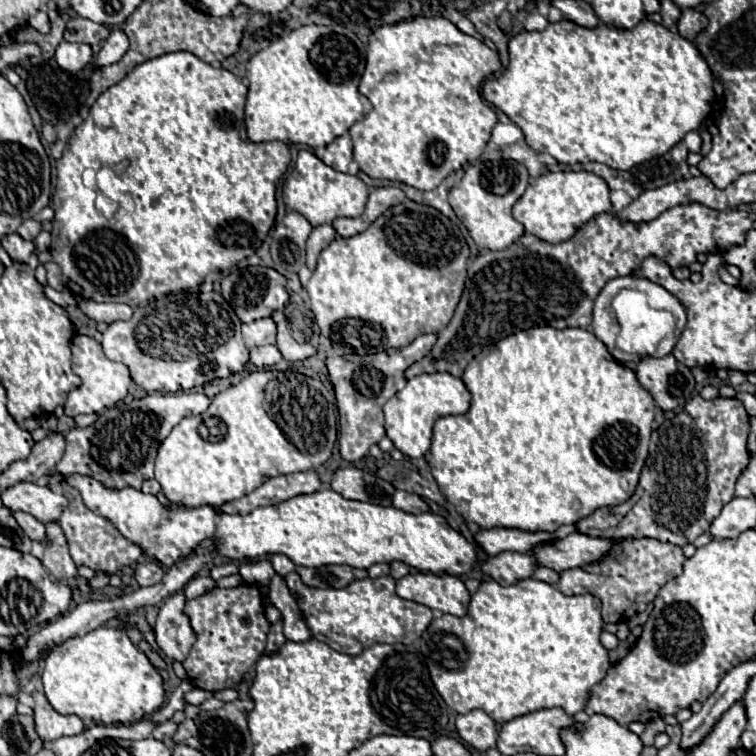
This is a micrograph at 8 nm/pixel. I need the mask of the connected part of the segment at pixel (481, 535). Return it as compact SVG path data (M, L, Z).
M575 524L561 526L555 534L545 532L523 532L513 528L491 528L491 530L479 530L473 540L475 544L489 556L497 556L499 552L529 552L529 546L537 546L537 542L549 542L549 538L565 538L565 534L577 532Z

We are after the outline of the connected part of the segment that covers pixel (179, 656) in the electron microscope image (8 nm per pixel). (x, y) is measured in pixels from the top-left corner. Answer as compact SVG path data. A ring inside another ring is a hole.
M179 590L177 594L169 596L163 602L155 626L159 648L167 654L167 658L177 662L183 662L191 646L195 644L195 632L191 628L189 616L183 612L183 606L185 606L185 596Z

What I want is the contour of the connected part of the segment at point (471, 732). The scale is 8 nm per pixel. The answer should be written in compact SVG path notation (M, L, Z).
M483 710L457 716L457 732L467 746L477 750L487 750L497 744L497 724Z

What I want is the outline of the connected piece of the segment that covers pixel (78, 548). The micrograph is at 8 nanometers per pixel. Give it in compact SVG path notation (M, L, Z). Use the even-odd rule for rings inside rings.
M67 482L61 484L61 492L63 496L69 500L69 506L65 508L65 512L61 514L59 518L59 526L63 528L65 536L67 536L67 542L69 542L69 552L71 552L71 558L77 566L89 566L97 572L103 572L103 574L115 574L119 570L125 570L129 568L131 564L135 564L139 558L141 558L141 548L127 542L119 530L103 516L91 512L85 504L83 504L83 498L77 490L73 490Z

